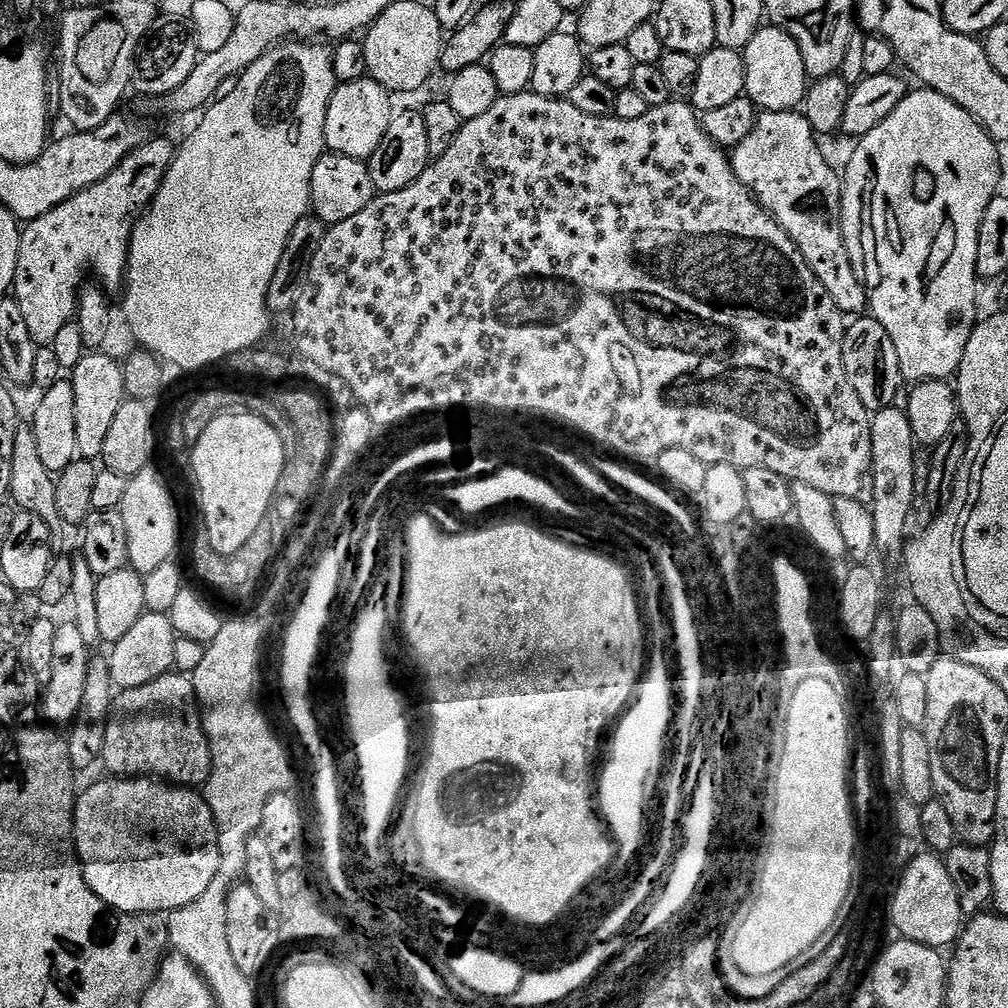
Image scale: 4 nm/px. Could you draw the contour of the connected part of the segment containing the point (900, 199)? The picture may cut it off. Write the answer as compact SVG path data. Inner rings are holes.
M923 86L909 91L907 96L894 106L894 110L886 118L886 122L878 122L870 134L859 137L856 149L848 160L848 169L842 172L844 193L842 194L842 210L840 225L844 231L846 250L850 254L850 262L854 262L854 270L868 291L867 311L871 319L878 321L882 330L890 334L890 342L894 342L894 350L898 350L898 366L901 377L905 381L923 382L926 380L948 380L955 377L960 370L962 354L966 354L966 342L970 342L972 331L976 329L977 319L974 310L974 290L976 289L976 263L978 262L978 230L982 226L982 218L986 214L986 206L995 198L999 190L999 162L997 144L990 139L987 130L962 106L958 106L950 98L935 92L933 88Z

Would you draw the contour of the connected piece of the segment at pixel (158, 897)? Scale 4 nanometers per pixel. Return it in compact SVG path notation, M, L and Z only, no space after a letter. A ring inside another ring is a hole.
M155 778L107 779L90 785L85 792L83 789L76 801L76 817L74 818L72 835L74 837L76 855L80 857L80 864L84 868L84 877L90 886L90 890L94 890L94 894L98 894L98 898L102 898L102 902L107 904L109 908L129 914L139 914L141 912L167 914L178 910L182 906L190 906L190 902L194 902L194 898L199 898L200 895L206 894L206 890L210 890L210 882L214 882L214 878L220 875L220 847L218 846L218 834L220 832L216 828L214 814L203 795L191 787L177 786L161 782Z

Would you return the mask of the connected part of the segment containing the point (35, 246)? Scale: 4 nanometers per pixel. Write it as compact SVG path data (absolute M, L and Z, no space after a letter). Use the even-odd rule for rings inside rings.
M149 138L142 146L135 148L102 182L94 182L86 190L74 194L66 202L54 206L46 214L36 220L27 221L26 227L20 233L20 249L18 250L18 270L14 285L14 298L18 306L22 306L22 315L26 318L26 327L30 330L30 338L38 346L51 345L52 339L62 330L62 326L73 323L76 314L76 298L85 283L84 271L88 264L97 281L109 293L119 293L124 287L124 274L128 271L128 247L132 241L132 231L136 221L152 203L154 194L160 189L160 183L172 165L174 144L168 140Z

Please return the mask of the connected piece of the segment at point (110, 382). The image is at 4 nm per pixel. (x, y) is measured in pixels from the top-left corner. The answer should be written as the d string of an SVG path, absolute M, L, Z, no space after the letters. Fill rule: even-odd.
M104 350L89 351L82 358L82 362L78 362L78 366L70 372L74 386L74 423L78 453L83 459L93 462L103 457L110 426L126 399L121 361L116 361L106 353Z

